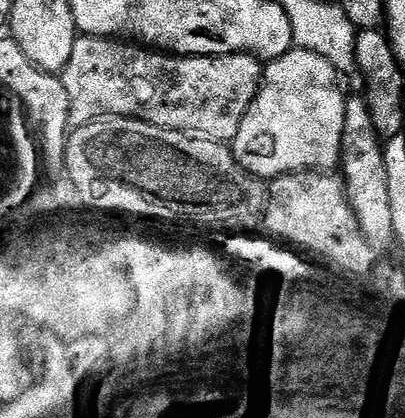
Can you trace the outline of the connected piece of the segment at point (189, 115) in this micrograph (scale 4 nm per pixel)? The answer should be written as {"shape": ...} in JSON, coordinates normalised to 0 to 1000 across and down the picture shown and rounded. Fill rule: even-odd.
{"shape":[[[190,86],[156,175],[146,177],[168,237],[168,294],[180,311],[259,280],[331,280],[363,297],[444,318],[469,318],[521,337],[570,342],[598,304],[617,246],[627,246],[647,191],[647,148],[617,127],[560,127],[536,136],[449,136],[309,103],[274,89]]]}

